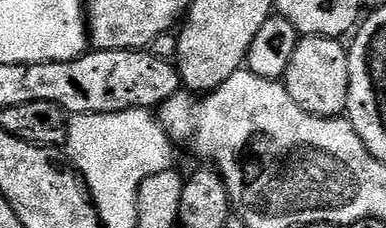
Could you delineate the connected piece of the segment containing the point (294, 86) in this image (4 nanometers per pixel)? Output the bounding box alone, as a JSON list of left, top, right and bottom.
[285,36,350,118]

